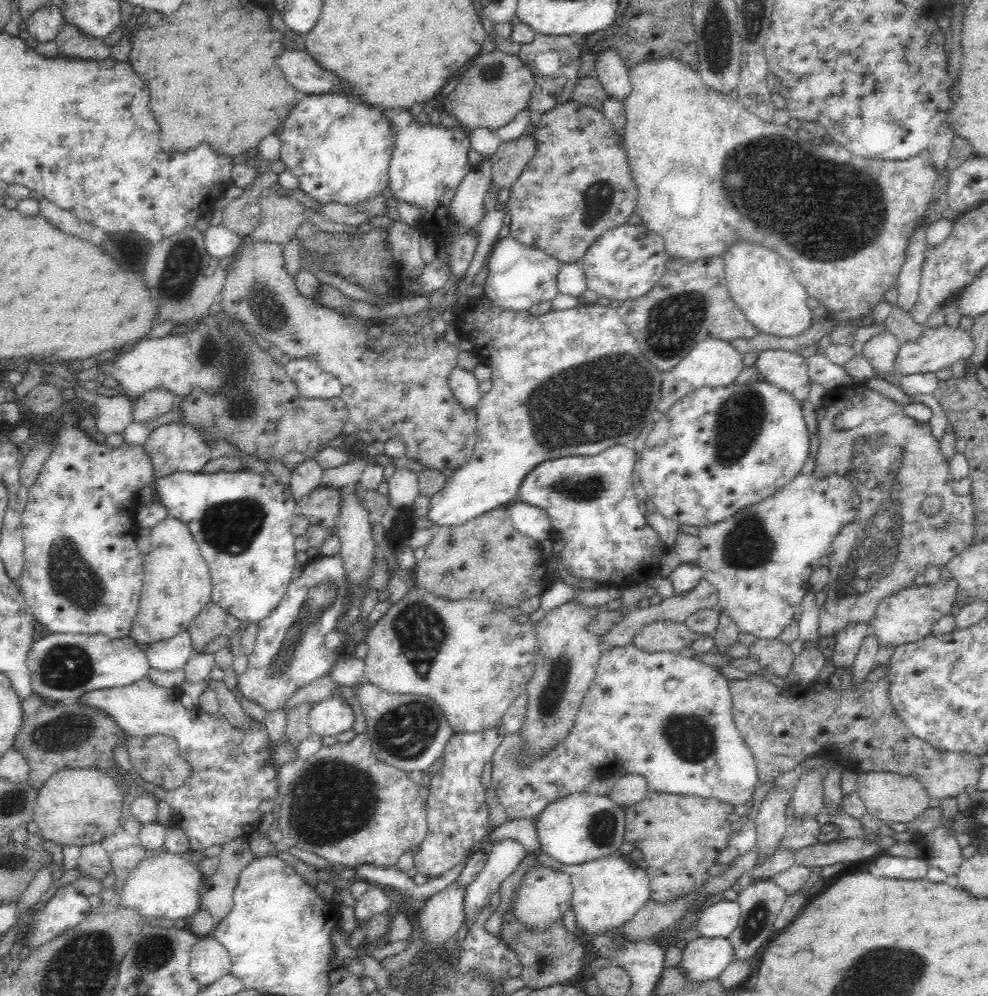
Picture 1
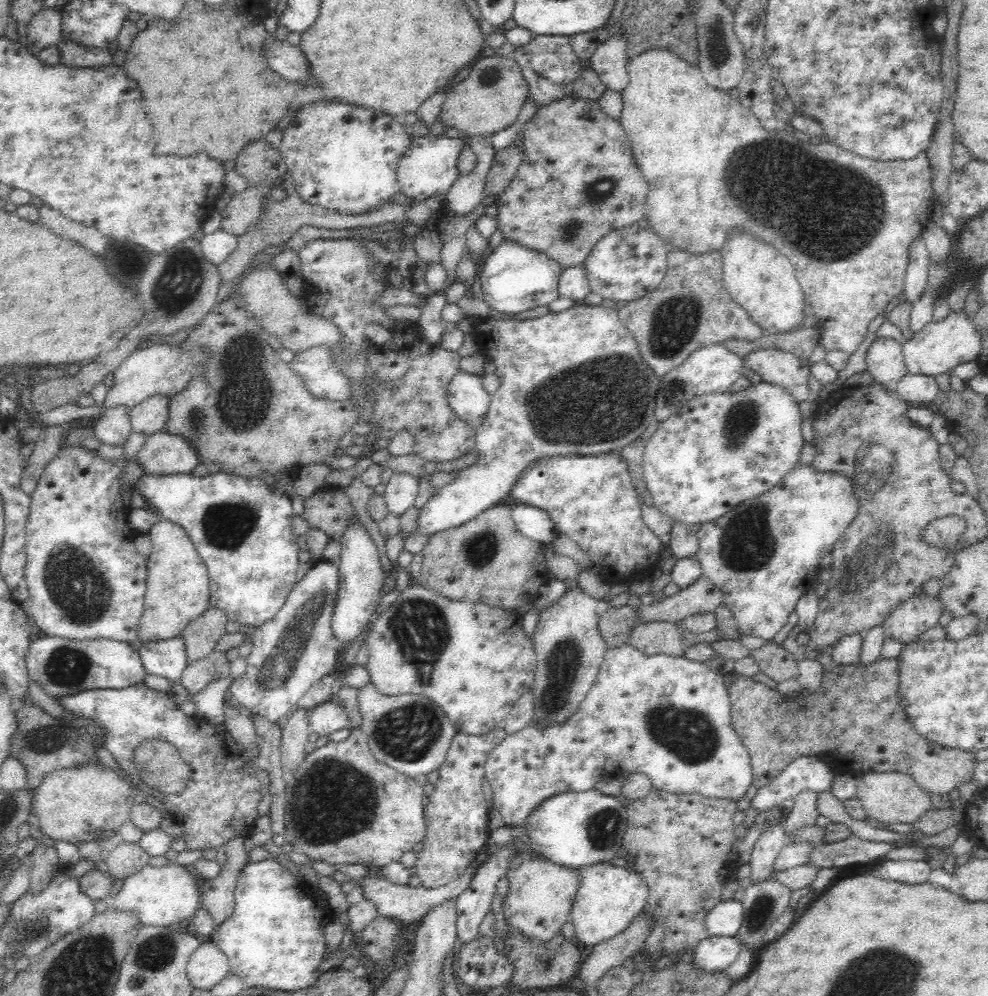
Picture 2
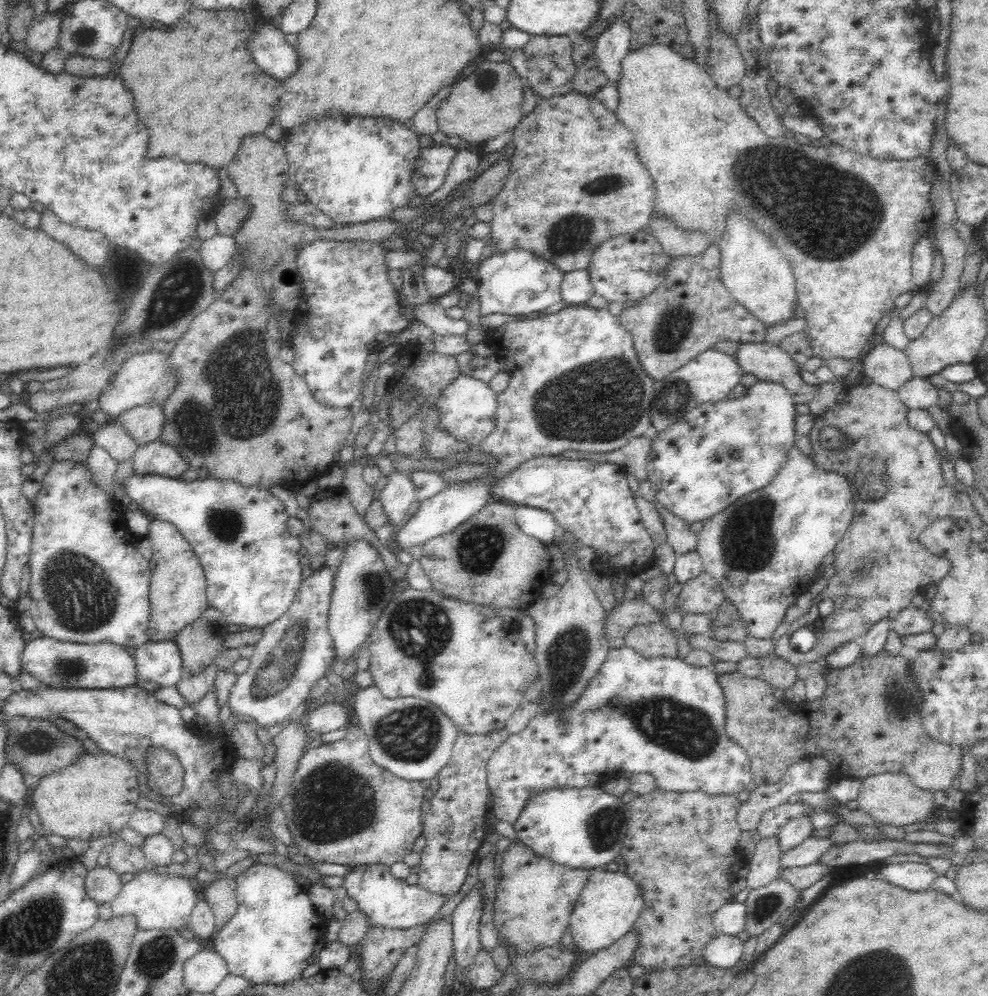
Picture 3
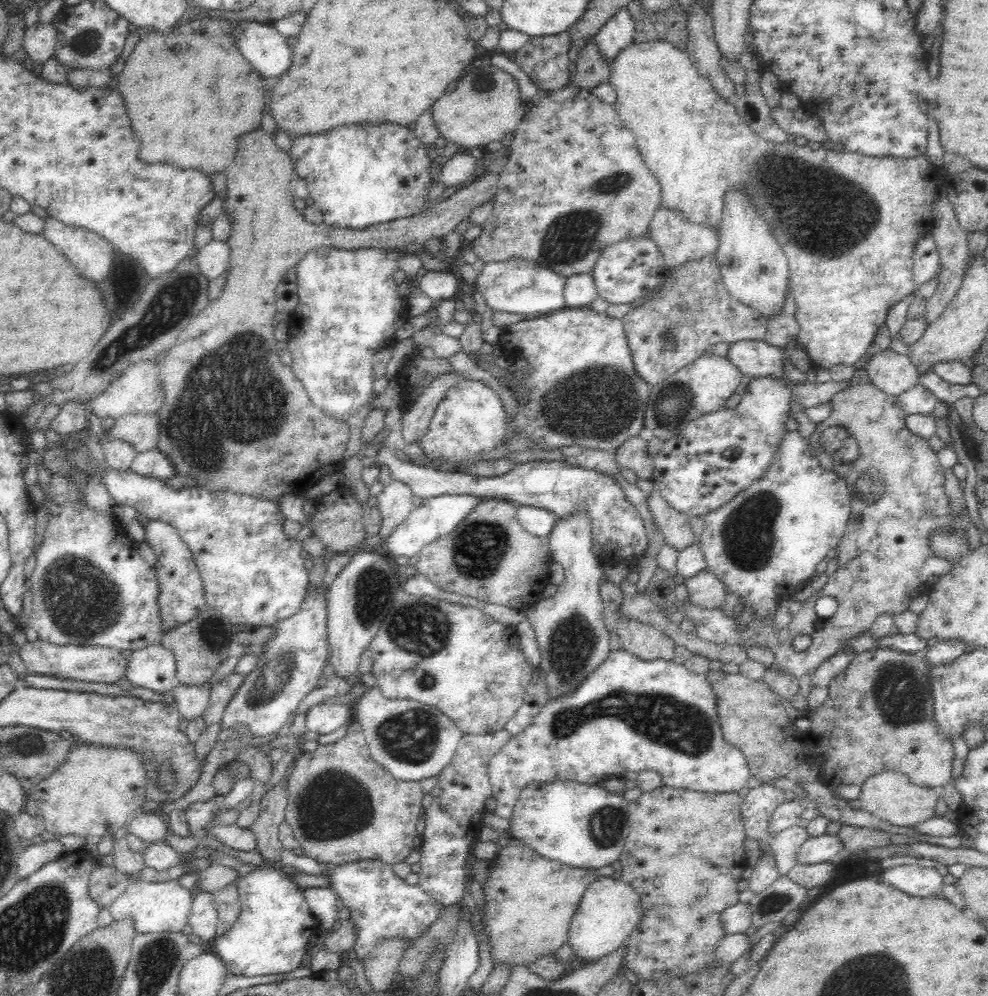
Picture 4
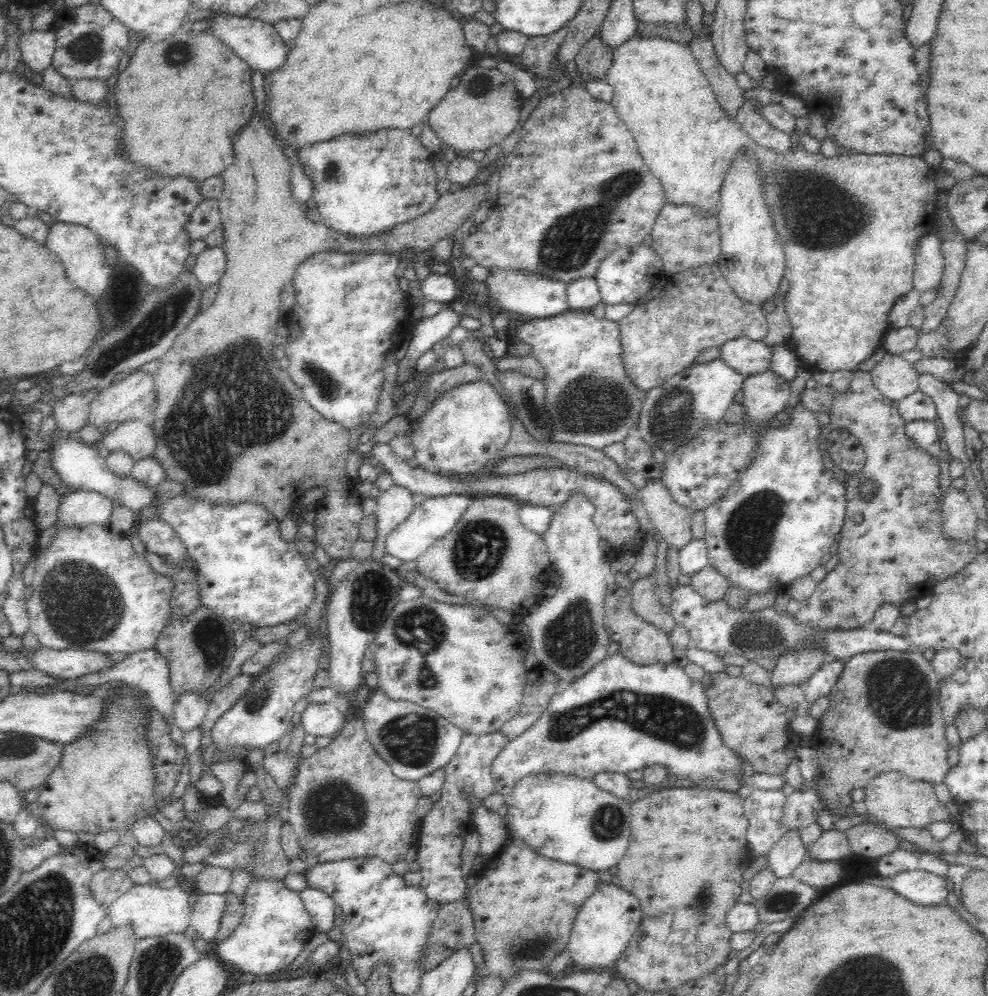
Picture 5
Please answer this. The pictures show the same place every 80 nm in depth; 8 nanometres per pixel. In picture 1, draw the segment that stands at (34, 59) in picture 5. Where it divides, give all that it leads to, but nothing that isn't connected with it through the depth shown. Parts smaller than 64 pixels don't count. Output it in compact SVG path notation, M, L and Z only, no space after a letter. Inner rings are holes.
M54 4L36 10L27 20L25 28L38 43L54 41L64 25L63 12Z

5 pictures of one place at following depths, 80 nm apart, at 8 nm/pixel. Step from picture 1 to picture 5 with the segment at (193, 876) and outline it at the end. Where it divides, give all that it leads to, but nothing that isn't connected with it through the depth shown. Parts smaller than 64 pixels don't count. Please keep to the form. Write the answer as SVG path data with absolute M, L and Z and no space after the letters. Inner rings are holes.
M144 883L134 885L107 907L107 916L112 927L130 925L133 927L135 939L163 937L170 933L184 933L190 926L190 891L180 885L162 888L158 885Z

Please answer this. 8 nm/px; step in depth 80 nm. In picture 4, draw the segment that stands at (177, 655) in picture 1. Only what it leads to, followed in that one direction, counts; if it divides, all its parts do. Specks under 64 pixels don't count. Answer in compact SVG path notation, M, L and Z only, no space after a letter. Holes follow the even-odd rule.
M160 643L132 651L126 662L124 677L134 687L150 689L158 695L171 693L178 685L174 655Z

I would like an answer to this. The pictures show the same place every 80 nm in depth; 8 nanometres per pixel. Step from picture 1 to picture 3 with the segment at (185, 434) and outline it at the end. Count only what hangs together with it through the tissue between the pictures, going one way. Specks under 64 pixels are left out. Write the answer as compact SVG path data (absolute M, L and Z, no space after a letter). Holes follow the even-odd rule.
M156 439L137 448L134 453L132 470L136 474L158 475L177 478L188 469L186 461L180 457L176 447Z

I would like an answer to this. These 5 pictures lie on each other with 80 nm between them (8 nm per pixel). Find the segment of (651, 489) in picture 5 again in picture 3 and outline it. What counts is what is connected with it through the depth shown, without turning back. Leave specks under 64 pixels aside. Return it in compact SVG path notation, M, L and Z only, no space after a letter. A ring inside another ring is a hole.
M653 500L656 511L660 514L660 519L664 523L667 543L674 549L676 555L684 554L688 550L694 550L697 544L697 535L690 530L690 523L672 511L664 508L660 502Z

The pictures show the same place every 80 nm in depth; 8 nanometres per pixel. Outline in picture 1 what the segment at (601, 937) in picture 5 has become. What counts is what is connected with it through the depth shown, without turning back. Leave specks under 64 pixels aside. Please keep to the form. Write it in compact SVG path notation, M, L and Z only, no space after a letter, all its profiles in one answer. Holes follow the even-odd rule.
M541 850L527 852L527 855L534 856L539 865L570 875L573 884L571 907L577 930L586 941L600 933L621 928L649 901L651 888L646 871L626 862L618 852L577 865L562 864Z

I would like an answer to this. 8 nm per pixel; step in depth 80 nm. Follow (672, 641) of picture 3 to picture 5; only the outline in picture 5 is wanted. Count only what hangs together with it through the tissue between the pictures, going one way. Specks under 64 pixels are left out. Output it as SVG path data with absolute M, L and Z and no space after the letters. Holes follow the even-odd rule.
M611 579L605 598L604 624L608 638L618 644L618 653L622 654L628 661L640 666L672 663L673 648L668 642L668 634L656 628L652 623L640 618L632 610L631 604L631 590L619 586Z

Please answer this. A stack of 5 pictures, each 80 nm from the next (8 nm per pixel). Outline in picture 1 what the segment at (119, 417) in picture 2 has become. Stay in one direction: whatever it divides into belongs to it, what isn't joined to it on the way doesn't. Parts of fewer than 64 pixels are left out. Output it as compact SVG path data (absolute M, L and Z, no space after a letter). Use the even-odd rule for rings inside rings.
M122 395L100 396L92 409L96 419L96 429L106 437L111 434L124 434L124 429L132 421L132 401Z

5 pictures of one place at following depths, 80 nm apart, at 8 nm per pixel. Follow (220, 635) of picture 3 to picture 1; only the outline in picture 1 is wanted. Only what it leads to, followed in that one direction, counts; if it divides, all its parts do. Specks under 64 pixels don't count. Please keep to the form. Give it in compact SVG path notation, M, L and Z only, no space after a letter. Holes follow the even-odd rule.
M208 603L189 624L192 654L202 653L203 648L218 635L227 633L225 618L228 614L220 606Z

